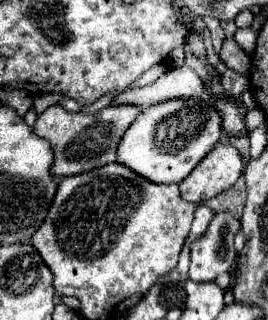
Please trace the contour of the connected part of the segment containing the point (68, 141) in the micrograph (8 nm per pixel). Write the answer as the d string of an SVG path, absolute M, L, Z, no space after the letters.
M55 104L47 108L43 114L39 114L33 128L37 136L43 136L51 142L55 150L53 174L61 178L61 176L89 172L93 168L101 168L105 164L115 162L119 142L127 132L129 124L141 114L141 110L143 108L133 104L117 104L99 110L99 114L85 114L85 112L69 112L63 106Z

